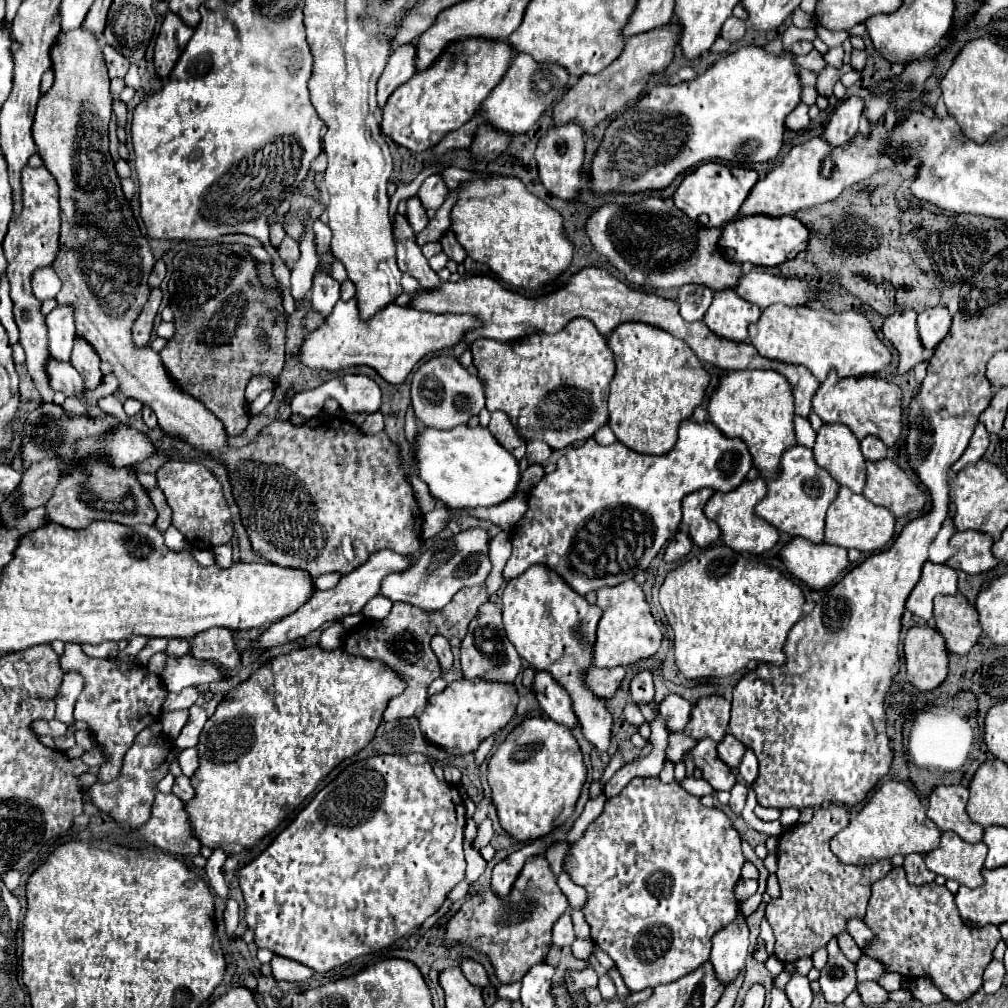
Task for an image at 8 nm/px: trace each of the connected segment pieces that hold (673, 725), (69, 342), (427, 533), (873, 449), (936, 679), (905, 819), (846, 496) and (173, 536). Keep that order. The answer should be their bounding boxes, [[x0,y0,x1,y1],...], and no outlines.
[[659,693,693,733],[47,305,75,361],[423,507,451,539],[861,435,887,461],[903,627,947,691],[831,783,941,865],[825,487,895,553],[165,527,187,551]]

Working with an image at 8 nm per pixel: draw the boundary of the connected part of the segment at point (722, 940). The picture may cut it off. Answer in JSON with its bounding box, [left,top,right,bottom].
[711,911,749,981]

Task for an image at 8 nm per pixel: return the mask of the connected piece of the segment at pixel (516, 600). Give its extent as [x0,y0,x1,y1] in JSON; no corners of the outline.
[503,565,613,753]

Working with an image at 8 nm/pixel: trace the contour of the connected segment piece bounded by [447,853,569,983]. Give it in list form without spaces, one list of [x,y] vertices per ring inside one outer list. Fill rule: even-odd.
[[[539,853],[539,855],[533,855],[527,859],[521,875],[515,881],[515,887],[511,889],[511,897],[497,897],[493,891],[485,891],[485,893],[479,893],[479,895],[473,895],[471,899],[467,899],[461,905],[461,909],[447,923],[447,943],[461,941],[461,943],[473,945],[475,949],[481,949],[483,953],[489,955],[489,959],[497,971],[499,981],[501,983],[515,983],[533,965],[543,963],[543,959],[549,951],[549,945],[551,945],[551,927],[567,909],[569,909],[567,897],[557,887],[557,877],[551,871],[547,857],[543,853]]]

